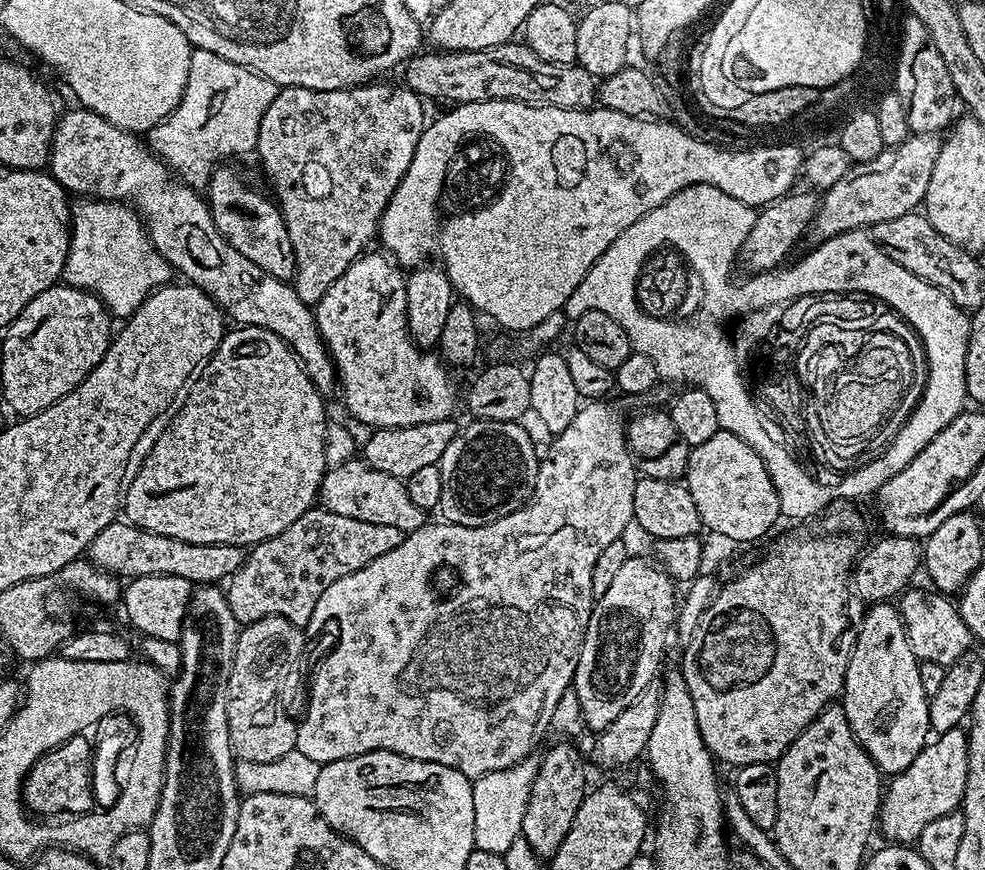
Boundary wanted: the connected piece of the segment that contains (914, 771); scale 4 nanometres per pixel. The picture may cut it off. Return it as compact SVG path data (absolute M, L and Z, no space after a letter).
M959 726L929 739L907 770L887 781L880 798L879 835L881 832L885 841L893 844L915 845L922 830L926 830L926 825L934 822L934 818L942 818L942 814L950 814L963 805L967 777L968 737L965 729Z

